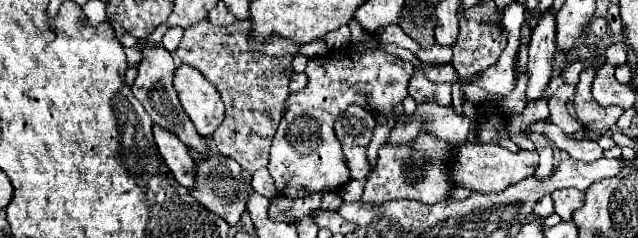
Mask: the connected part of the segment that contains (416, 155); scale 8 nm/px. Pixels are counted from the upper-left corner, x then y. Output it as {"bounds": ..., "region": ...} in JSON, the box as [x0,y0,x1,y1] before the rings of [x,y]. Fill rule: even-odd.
{"bounds":[361,131,455,205],"region":[[[425,131],[409,143],[383,143],[377,151],[377,163],[367,177],[361,203],[383,205],[395,199],[413,199],[431,205],[449,199],[455,187],[451,187],[451,183],[447,183],[447,175],[443,175],[443,155],[447,155],[447,147],[451,147],[451,141],[435,139]]]}

